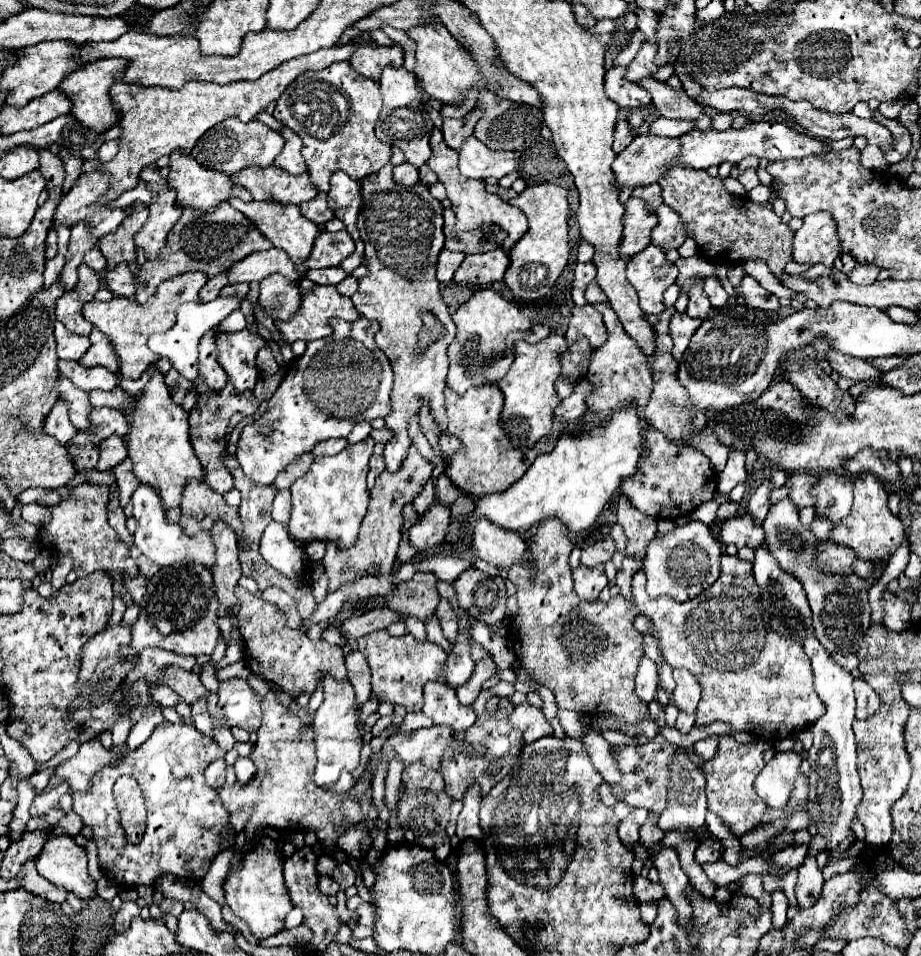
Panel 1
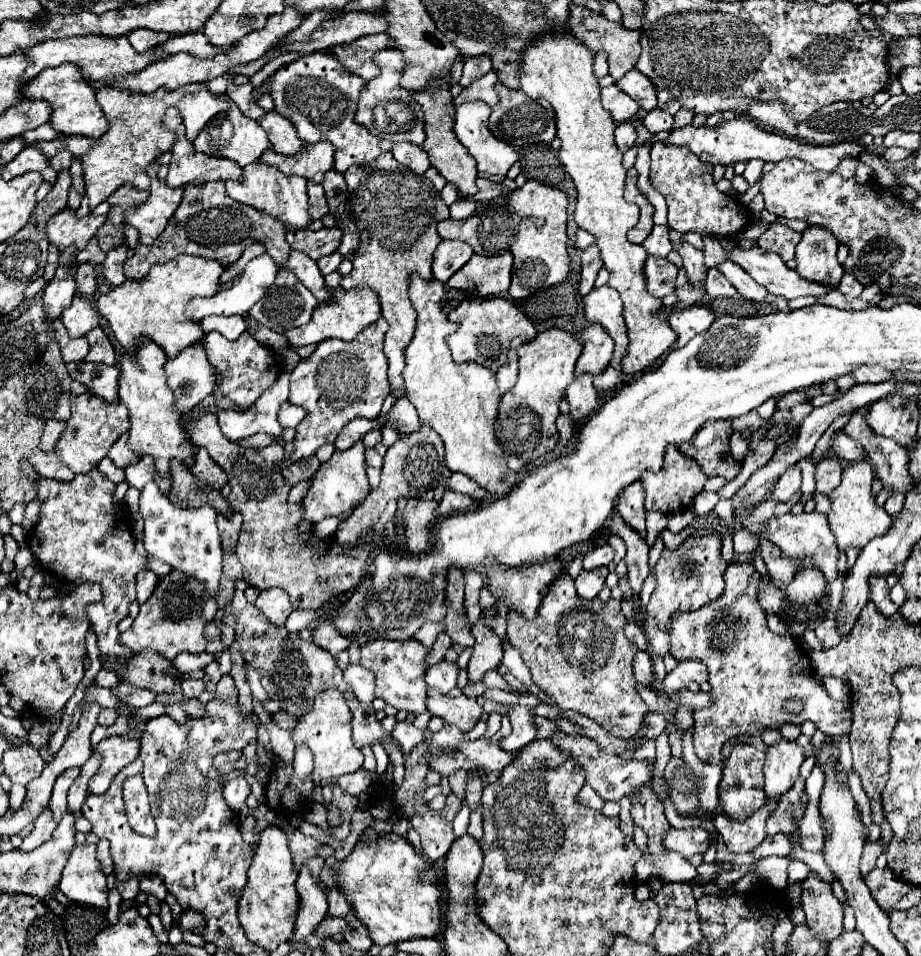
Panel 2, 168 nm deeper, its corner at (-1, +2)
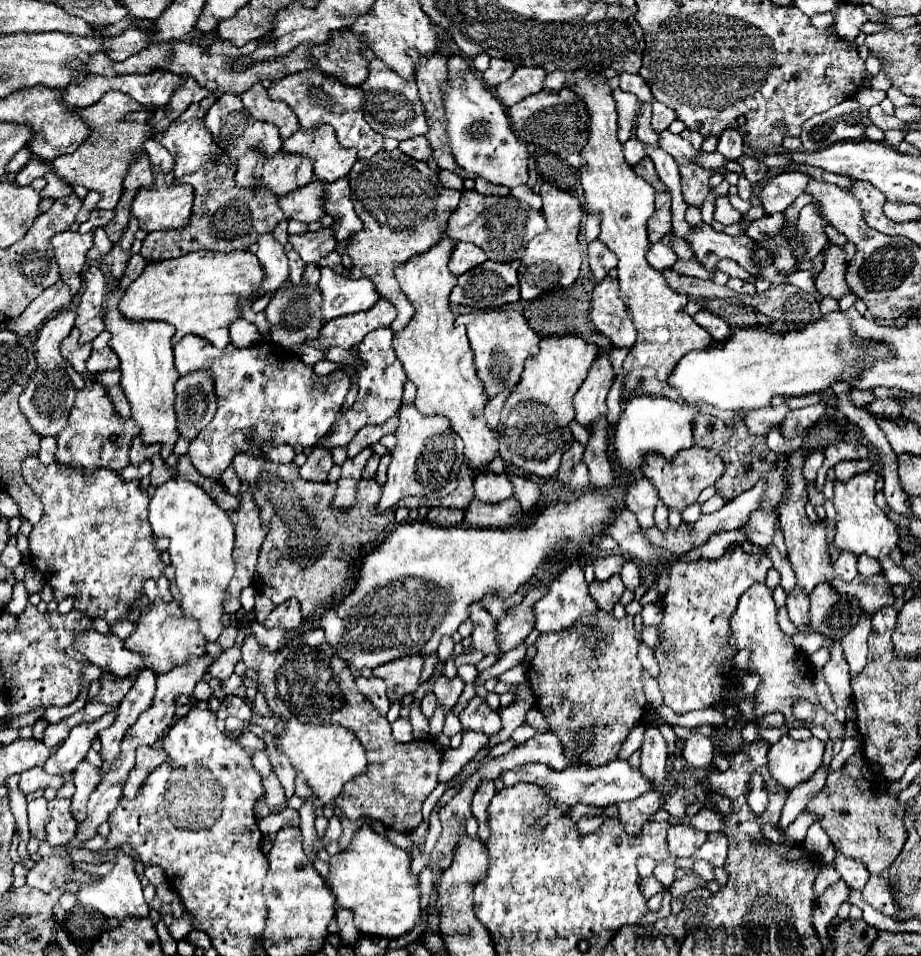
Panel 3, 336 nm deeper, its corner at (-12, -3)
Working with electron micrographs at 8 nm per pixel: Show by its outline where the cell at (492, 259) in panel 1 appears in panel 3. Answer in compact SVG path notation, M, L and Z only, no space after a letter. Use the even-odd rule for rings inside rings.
M486 261L478 265L458 277L458 283L450 293L450 301L476 309L496 309L518 301L518 265L520 261Z

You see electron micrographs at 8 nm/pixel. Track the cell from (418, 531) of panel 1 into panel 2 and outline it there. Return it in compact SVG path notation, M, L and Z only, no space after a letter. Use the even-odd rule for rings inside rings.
M447 490L443 500L439 502L439 508L437 508L437 516L443 515L443 518L448 517L459 510L465 512L469 510L471 506L475 504L473 498L465 496L465 494L459 494L459 492L453 492L453 490Z

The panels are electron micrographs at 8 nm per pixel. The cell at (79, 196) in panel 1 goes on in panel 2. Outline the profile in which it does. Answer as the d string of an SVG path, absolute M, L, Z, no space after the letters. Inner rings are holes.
M65 208L63 212L55 214L47 226L47 240L63 252L67 246L75 246L77 250L83 250L89 242L89 238L95 236L97 228L105 222L105 216L85 216L77 218L73 210Z

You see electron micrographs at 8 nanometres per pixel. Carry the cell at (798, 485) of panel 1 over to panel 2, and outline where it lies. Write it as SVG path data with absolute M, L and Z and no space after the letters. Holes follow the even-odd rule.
M825 458L817 464L817 472L815 472L815 480L817 480L817 490L821 494L829 494L831 490L835 490L841 482L841 462L837 458Z

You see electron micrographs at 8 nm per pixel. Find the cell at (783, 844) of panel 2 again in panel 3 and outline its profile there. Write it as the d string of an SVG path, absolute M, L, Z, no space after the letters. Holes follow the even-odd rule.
M720 832L710 833L707 841L698 848L692 858L696 860L706 860L714 867L723 867L728 855L728 839Z

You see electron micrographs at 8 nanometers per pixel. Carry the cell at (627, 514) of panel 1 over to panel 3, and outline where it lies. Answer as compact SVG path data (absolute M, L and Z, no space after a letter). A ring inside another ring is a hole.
M638 477L630 487L626 495L626 507L638 517L640 527L650 529L654 525L654 507L658 503L656 487L648 477Z

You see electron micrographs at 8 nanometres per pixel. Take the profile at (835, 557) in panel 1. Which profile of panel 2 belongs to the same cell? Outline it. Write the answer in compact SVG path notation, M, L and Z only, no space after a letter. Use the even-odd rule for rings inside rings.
M811 512L811 514L785 514L785 516L775 516L767 522L767 530L765 534L761 534L761 538L769 540L771 544L775 544L777 548L783 550L783 554L791 556L791 558L805 558L805 556L813 556L813 560L809 562L811 566L817 566L823 570L827 582L837 578L837 546L835 546L835 538L833 532L829 528L829 524L825 522L825 516L819 512Z

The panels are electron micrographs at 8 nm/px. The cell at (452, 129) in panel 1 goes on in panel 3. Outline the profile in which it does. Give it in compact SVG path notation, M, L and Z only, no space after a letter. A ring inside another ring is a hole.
M516 67L514 75L508 81L500 83L500 87L494 87L494 93L504 107L512 107L522 97L540 91L544 75L546 71L540 67Z

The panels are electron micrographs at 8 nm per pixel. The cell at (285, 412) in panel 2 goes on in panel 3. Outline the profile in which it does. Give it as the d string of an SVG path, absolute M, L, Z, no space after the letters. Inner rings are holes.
M186 335L174 347L174 359L180 375L196 369L206 369L214 379L218 411L188 449L192 465L202 475L212 479L220 477L236 453L248 451L252 455L260 455L250 435L252 425L258 421L268 421L274 425L274 443L300 443L302 447L314 447L318 439L330 431L350 389L350 379L344 371L334 371L328 377L318 377L310 365L302 363L294 355L292 359L282 357L280 351L268 341L246 349L238 349L232 343L224 349L216 349L212 343L196 335ZM320 385L326 385L326 391L320 391Z

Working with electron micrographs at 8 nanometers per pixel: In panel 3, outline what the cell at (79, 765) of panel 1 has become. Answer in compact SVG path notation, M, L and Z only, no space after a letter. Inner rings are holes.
M138 747L136 749L136 765L130 771L126 783L124 783L124 797L132 799L138 791L138 787L144 783L148 773L156 769L160 763L164 763L166 751L162 747Z

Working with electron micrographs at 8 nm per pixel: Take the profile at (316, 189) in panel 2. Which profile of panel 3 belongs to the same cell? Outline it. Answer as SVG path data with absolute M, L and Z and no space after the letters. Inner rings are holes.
M316 179L308 187L296 189L292 193L288 193L286 197L282 197L278 201L278 205L284 211L286 219L296 219L296 221L302 221L306 225L316 223L326 215L326 211L324 211L324 187Z

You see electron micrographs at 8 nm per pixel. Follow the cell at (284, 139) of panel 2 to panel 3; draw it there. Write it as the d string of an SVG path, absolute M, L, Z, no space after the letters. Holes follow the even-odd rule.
M256 83L256 87L250 87L244 95L240 95L244 107L260 121L272 123L280 129L280 137L288 139L292 133L300 129L300 123L294 115L294 111L282 103L282 101L272 101L266 93L266 89Z

